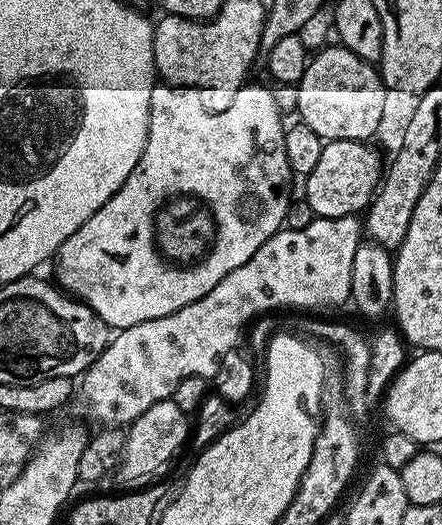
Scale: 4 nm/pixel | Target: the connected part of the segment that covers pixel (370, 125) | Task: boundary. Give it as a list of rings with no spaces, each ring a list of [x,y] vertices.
[[[332,44],[328,50],[312,57],[305,68],[305,76],[294,91],[299,105],[298,117],[317,136],[324,140],[371,140],[383,122],[389,91],[376,67],[353,56],[344,46]]]

